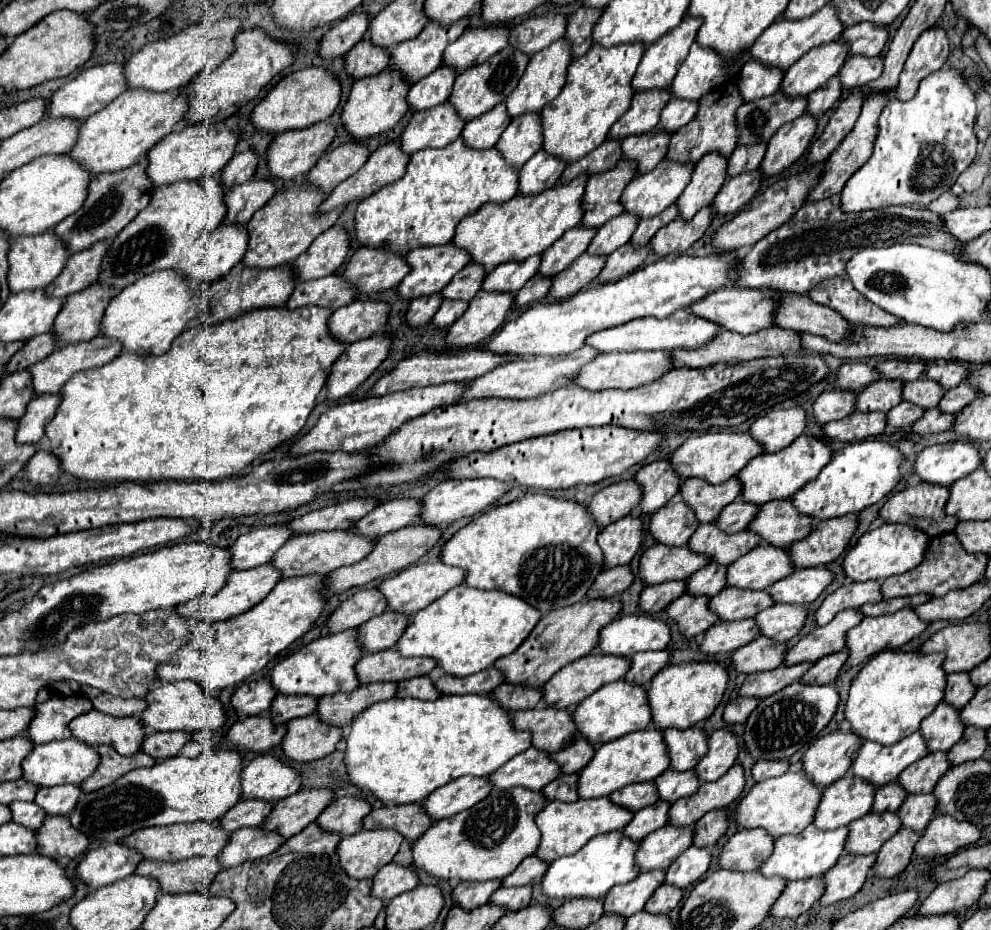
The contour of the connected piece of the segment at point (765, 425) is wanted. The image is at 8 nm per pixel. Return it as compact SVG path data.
M800 407L794 409L772 409L770 413L758 417L748 433L764 447L764 453L780 451L788 447L804 431L806 413Z

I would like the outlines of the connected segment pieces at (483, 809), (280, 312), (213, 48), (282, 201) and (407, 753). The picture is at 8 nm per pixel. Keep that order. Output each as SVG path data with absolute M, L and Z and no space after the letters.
M494 789L474 807L432 823L412 845L414 867L444 881L504 879L524 857L536 851L540 831L536 829L534 815L544 807L544 803L546 799L542 793L530 789Z
M260 309L260 313L248 313L244 317L236 317L236 321L222 321L218 325L194 325L180 333L174 341L170 351L158 357L138 357L130 353L120 353L114 361L88 369L84 375L78 373L64 385L60 391L60 407L56 417L46 427L46 437L50 441L50 453L60 459L62 471L82 479L82 481L100 481L100 483L122 483L122 481L222 481L232 475L238 475L244 467L248 467L260 455L270 453L278 445L292 439L306 423L310 411L314 409L316 397L322 391L330 365L336 357L346 349L340 341L332 339L328 333L326 319L332 311L328 309L296 309L296 313L288 313L288 309Z
M232 17L228 18L228 21L218 21L210 27L205 27L203 24L191 25L168 39L146 43L138 53L134 53L124 63L126 87L156 91L156 93L178 89L206 67L212 71L216 65L220 65L220 61L224 61L224 57L228 57L228 53L232 51L232 39L238 29L240 29L240 20Z
M296 181L288 191L276 193L258 213L254 213L254 217L246 225L248 249L242 257L242 265L270 269L270 267L286 265L288 261L294 261L300 253L304 253L310 247L310 243L320 233L330 229L336 223L338 215L342 213L342 209L336 209L328 215L316 217L316 209L326 197L328 197L326 193L322 193L310 185L302 185L300 181Z
M440 695L436 701L420 701L420 699L388 699L384 703L374 703L372 707L366 707L364 711L360 711L352 723L350 723L350 733L344 737L346 741L346 749L344 749L344 765L346 765L346 773L352 785L372 793L378 801L382 801L384 805L406 805L406 803L422 803L436 787L446 785L448 781L454 781L462 775L476 775L476 777L484 777L492 771L496 771L500 765L504 765L508 759L512 759L514 755L526 751L530 747L530 733L518 733L506 711L502 711L502 707L498 707L492 699L484 697L484 695Z

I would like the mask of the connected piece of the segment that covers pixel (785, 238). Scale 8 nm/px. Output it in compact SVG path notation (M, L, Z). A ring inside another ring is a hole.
M834 195L822 201L804 203L804 207L788 223L756 243L742 257L738 285L752 289L768 287L788 293L808 293L808 289L814 289L824 279L844 277L846 263L860 249L888 247L896 243L916 243L946 253L958 253L958 249L964 245L944 229L942 215L930 209L892 205L884 209L846 213L840 207L840 195Z

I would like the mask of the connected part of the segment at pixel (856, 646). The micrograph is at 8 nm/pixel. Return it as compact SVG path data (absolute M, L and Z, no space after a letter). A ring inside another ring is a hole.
M900 609L894 615L886 615L886 617L866 617L862 619L860 625L852 627L846 633L846 651L848 651L848 659L844 663L842 669L850 669L866 659L870 659L872 655L880 653L880 651L888 651L888 649L900 649L904 643L908 643L910 639L918 637L924 629L928 627L926 621L920 621L916 617L916 613L912 609Z

